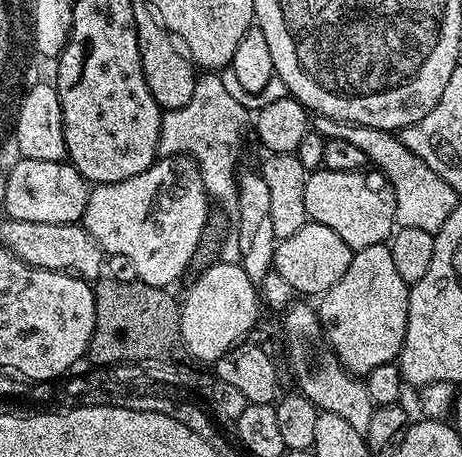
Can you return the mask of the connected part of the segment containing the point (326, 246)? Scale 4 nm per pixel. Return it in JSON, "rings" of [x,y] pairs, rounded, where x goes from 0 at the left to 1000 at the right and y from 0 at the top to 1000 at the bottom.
{"rings":[[[669,484],[652,501],[643,501],[634,519],[617,519],[597,530],[591,591],[608,597],[608,606],[617,606],[617,615],[626,615],[630,630],[649,648],[695,650],[721,624],[729,624],[729,615],[738,615],[747,589],[755,589],[762,556],[760,540],[747,536],[747,527],[738,527],[738,519],[721,510],[721,501]]]}

